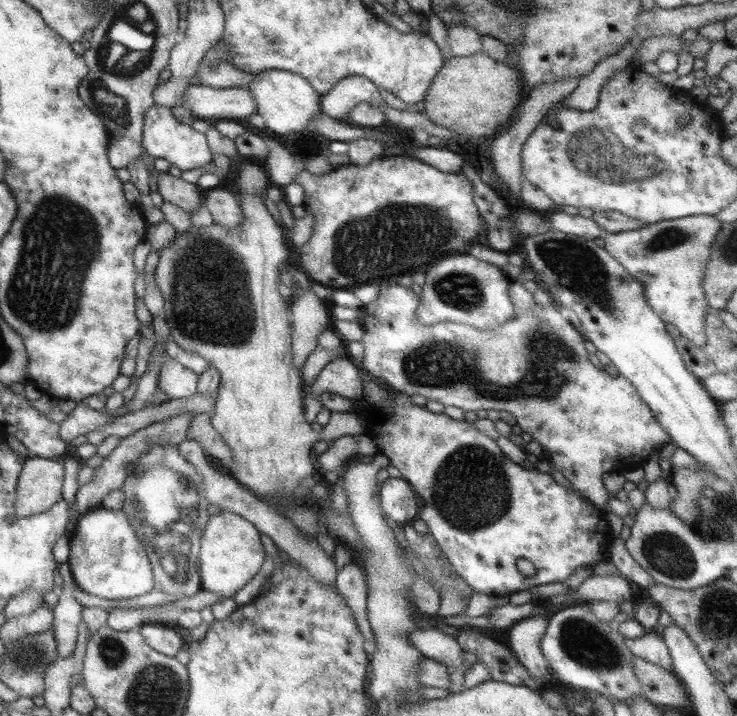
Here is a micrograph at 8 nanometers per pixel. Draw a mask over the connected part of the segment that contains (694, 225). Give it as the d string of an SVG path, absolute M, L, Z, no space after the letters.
M695 214L683 218L661 220L638 230L603 234L603 248L629 275L643 285L647 304L666 324L677 328L681 336L695 346L705 345L705 315L707 300L703 292L705 261L710 246L719 233L720 222L714 216Z

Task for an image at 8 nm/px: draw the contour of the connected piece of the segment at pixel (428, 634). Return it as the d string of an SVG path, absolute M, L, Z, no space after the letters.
M439 628L413 629L411 633L407 633L407 640L425 658L436 660L446 667L461 667L463 665L461 646L453 637L444 634Z

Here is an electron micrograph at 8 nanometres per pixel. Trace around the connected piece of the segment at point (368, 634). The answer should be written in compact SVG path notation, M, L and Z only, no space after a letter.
M350 561L336 574L335 587L350 608L357 628L365 636L365 652L375 652L375 639L366 617L366 583L361 567Z

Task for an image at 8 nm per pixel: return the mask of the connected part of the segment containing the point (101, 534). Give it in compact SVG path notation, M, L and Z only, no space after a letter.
M100 503L97 507L91 507L73 524L68 540L69 557L66 562L69 564L74 583L83 592L107 600L125 600L125 598L135 598L155 589L152 569L148 562L149 555L137 540L131 520L121 510L107 510Z

